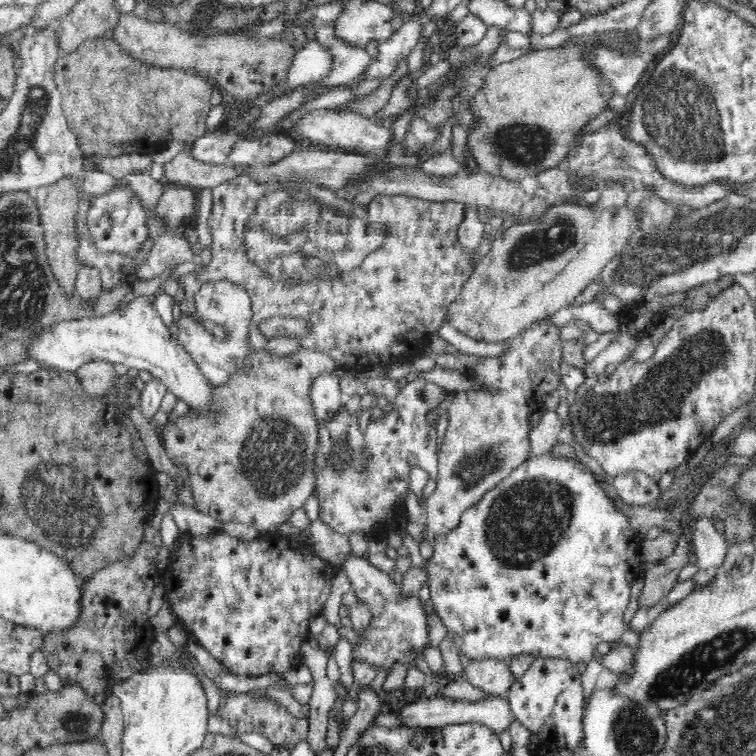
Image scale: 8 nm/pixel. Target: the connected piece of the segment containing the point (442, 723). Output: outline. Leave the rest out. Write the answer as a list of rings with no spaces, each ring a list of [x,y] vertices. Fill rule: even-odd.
[[[490,696],[486,700],[477,702],[460,702],[460,700],[444,700],[444,698],[434,698],[428,702],[416,702],[400,710],[406,727],[423,729],[444,729],[452,725],[462,725],[476,723],[486,727],[494,735],[504,734],[510,730],[510,726],[516,722],[516,716],[512,711],[510,701],[506,696]]]

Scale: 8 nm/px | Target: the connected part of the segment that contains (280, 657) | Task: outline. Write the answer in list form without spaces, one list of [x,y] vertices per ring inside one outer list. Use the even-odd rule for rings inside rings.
[[[225,532],[209,536],[186,536],[181,535],[175,542],[174,549],[171,552],[172,562],[169,564],[171,573],[166,578],[168,584],[167,593],[169,600],[172,601],[172,609],[176,613],[179,625],[184,627],[188,634],[198,639],[208,652],[219,660],[231,673],[242,675],[243,677],[255,677],[261,674],[273,672],[288,672],[291,667],[295,667],[299,663],[301,646],[306,638],[309,637],[309,624],[314,616],[321,614],[324,603],[328,600],[328,596],[332,594],[332,584],[337,567],[329,565],[319,556],[309,553],[306,555],[304,548],[294,548],[288,540],[256,540],[256,542],[242,541],[234,536],[230,536]]]

